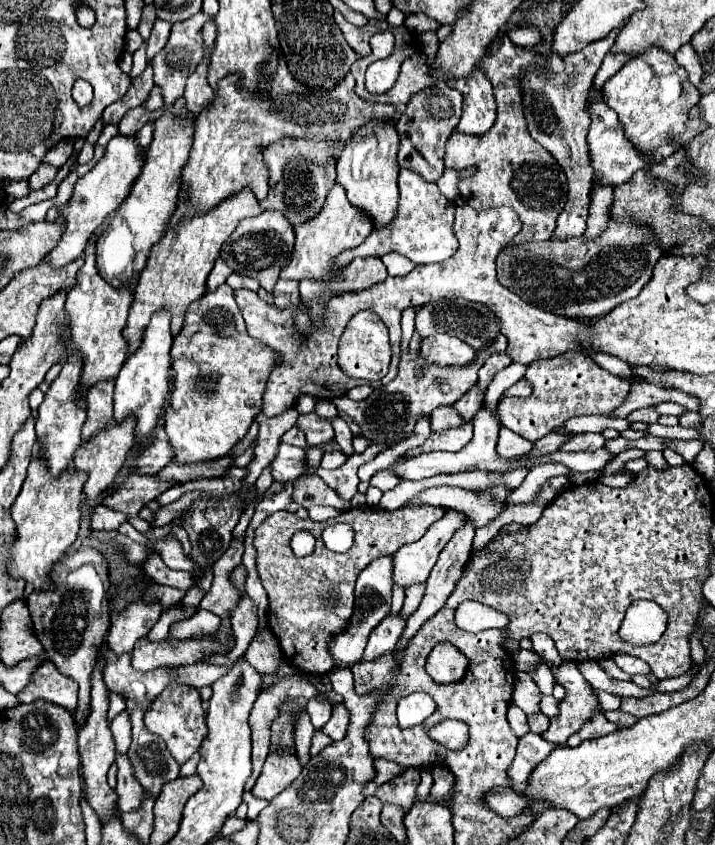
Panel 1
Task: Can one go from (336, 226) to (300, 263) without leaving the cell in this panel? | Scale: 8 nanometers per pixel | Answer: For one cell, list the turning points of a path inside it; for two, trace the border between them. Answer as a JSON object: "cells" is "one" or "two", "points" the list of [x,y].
{"cells":"one","points":[[314,253]]}

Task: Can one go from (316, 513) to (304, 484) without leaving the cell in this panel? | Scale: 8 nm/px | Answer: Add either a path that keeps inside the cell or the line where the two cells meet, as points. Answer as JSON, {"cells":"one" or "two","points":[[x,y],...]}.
{"cells":"two","points":[[308,510],[315,506],[330,506],[342,510],[343,512]]}

